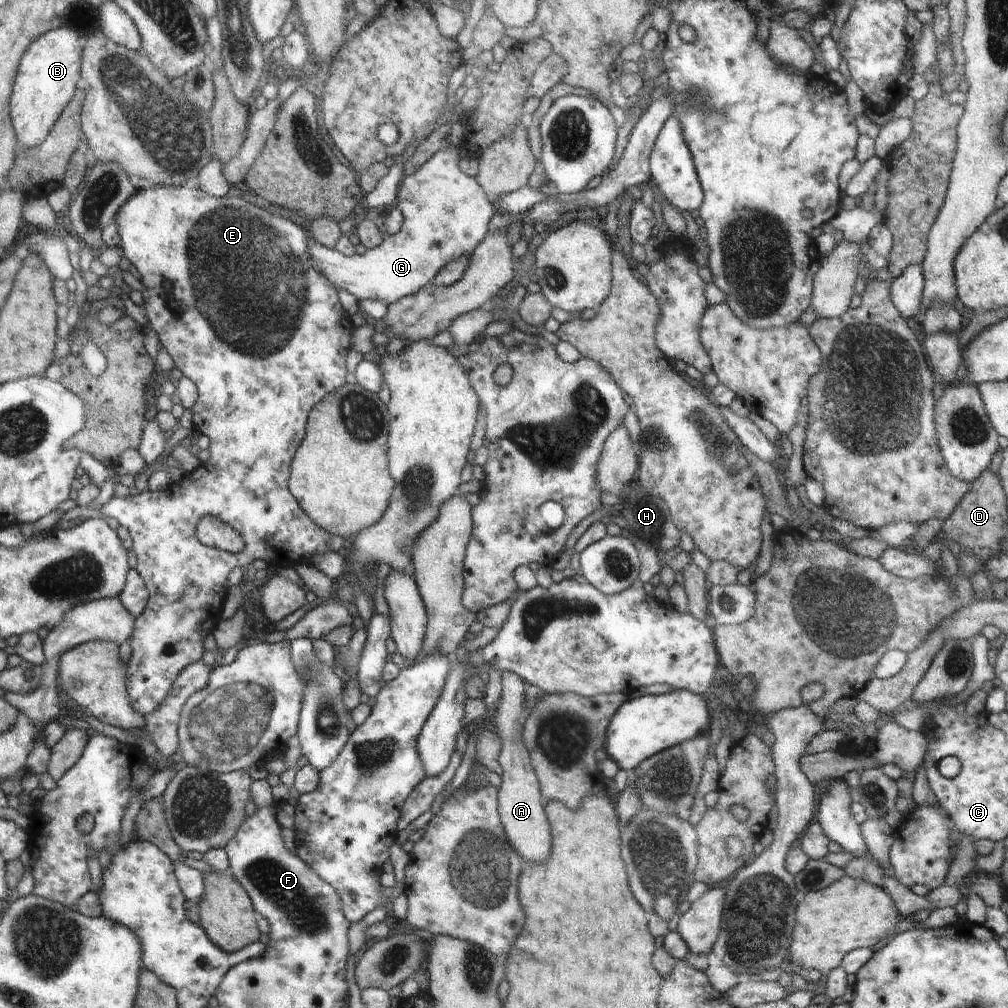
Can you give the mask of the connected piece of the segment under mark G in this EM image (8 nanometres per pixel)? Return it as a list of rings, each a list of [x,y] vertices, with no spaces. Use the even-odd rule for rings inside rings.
[[[446,144],[428,162],[404,176],[396,204],[404,218],[401,229],[365,254],[346,256],[310,237],[309,255],[316,270],[321,271],[332,286],[350,292],[358,301],[372,299],[389,305],[417,293],[454,259],[463,254],[470,258],[471,252],[487,236],[496,210],[477,179],[460,171],[459,159],[458,146]]]

